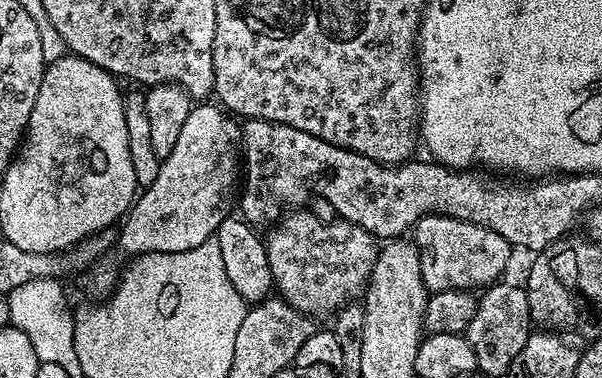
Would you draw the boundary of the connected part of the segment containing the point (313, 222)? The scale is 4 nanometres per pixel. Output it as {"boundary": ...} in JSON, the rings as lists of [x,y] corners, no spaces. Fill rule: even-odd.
{"boundary":[[[308,208],[288,214],[266,238],[270,272],[279,297],[290,303],[298,313],[313,320],[328,318],[336,314],[347,302],[352,302],[367,291],[372,280],[372,270],[378,261],[378,239],[366,228],[354,222],[337,220],[322,223]]]}

